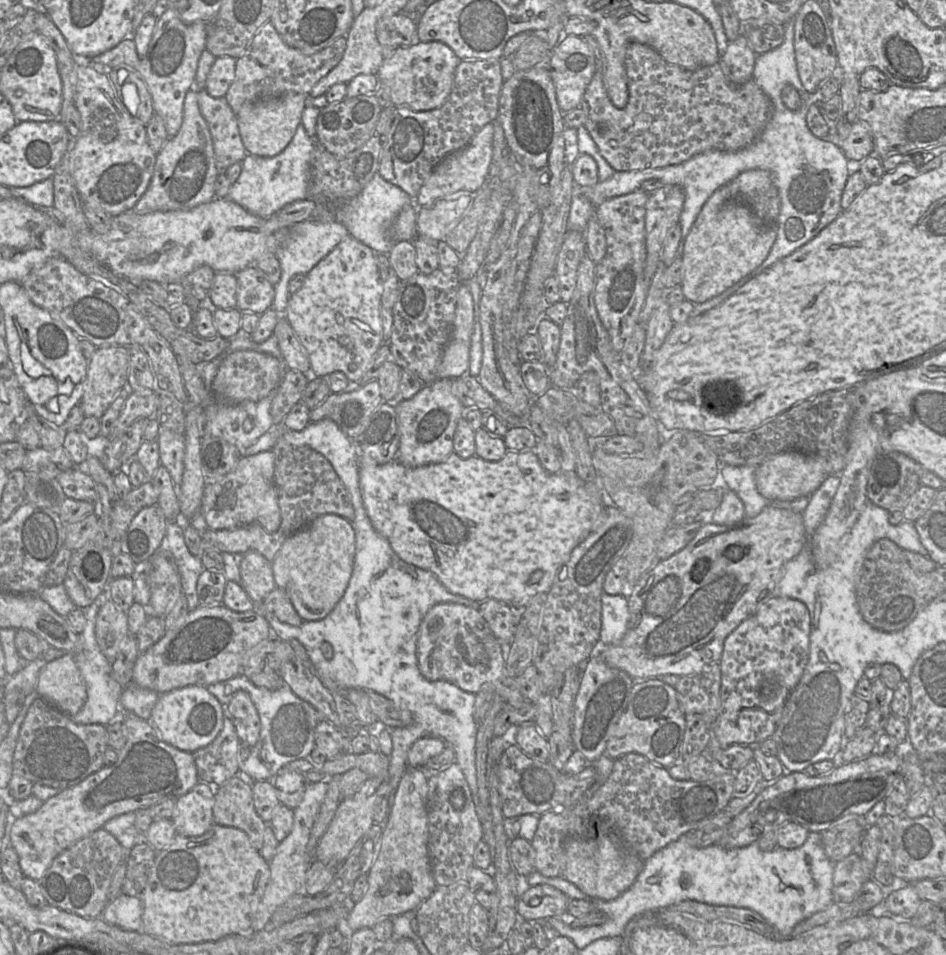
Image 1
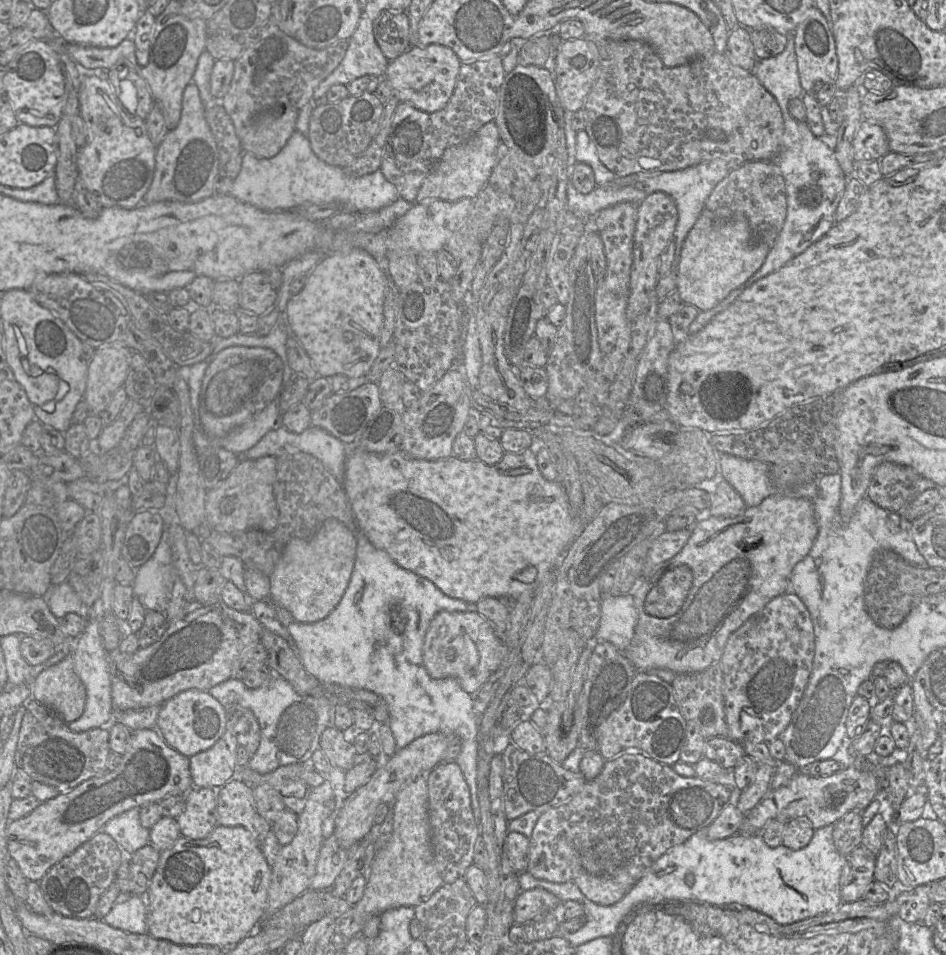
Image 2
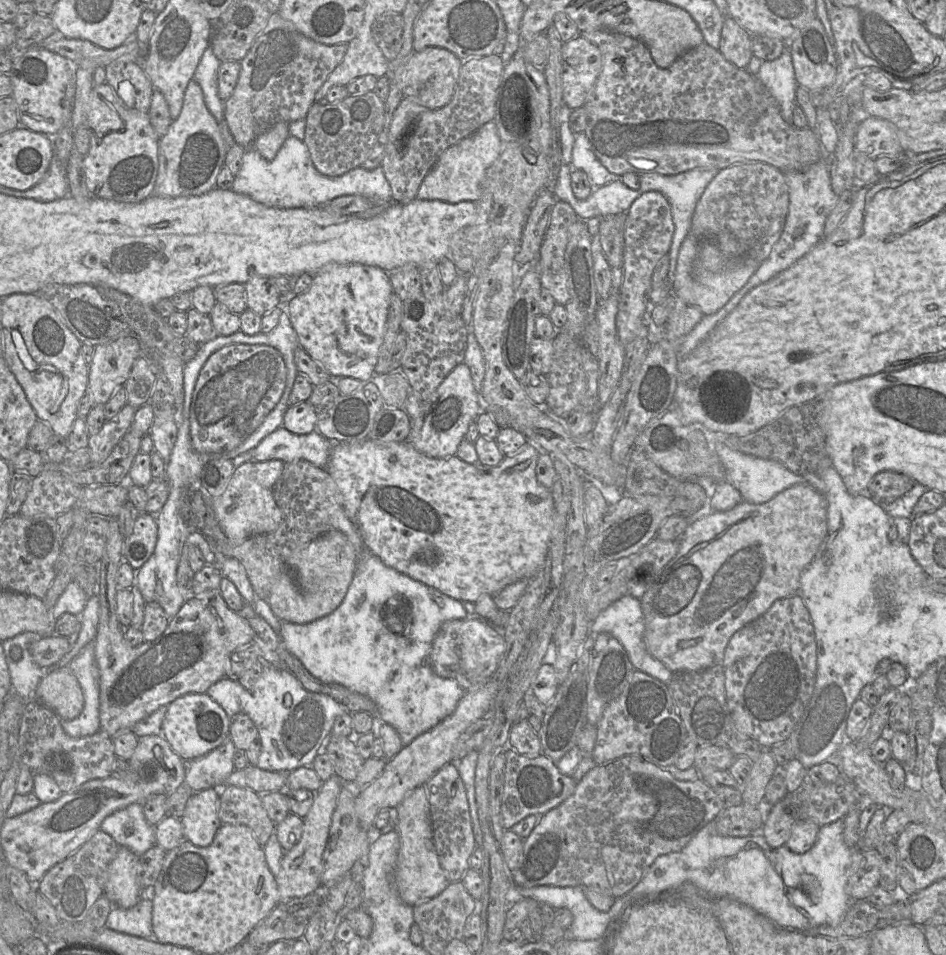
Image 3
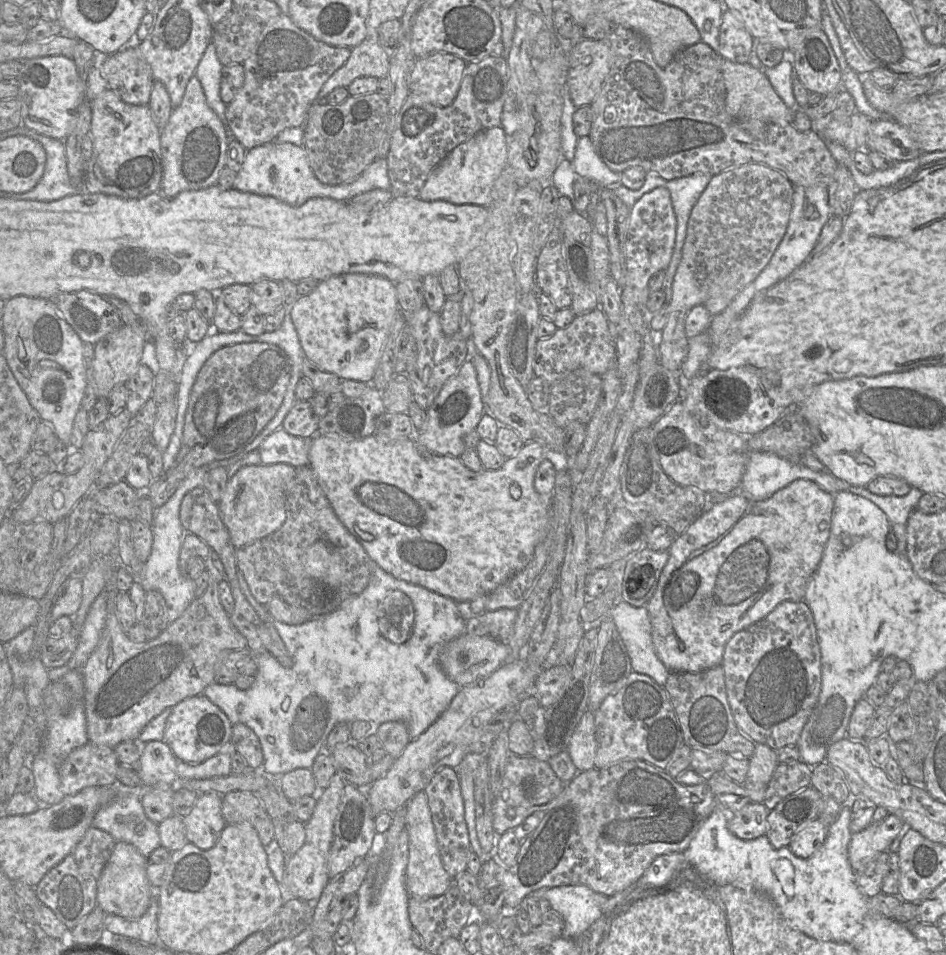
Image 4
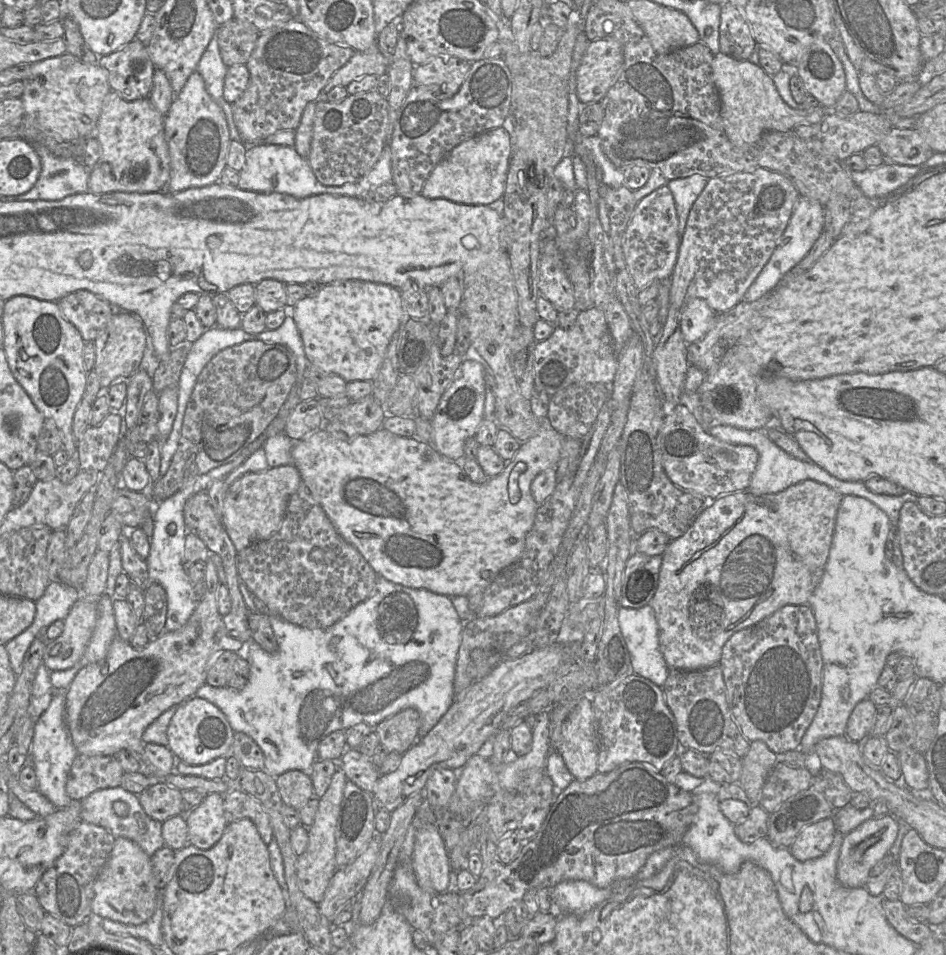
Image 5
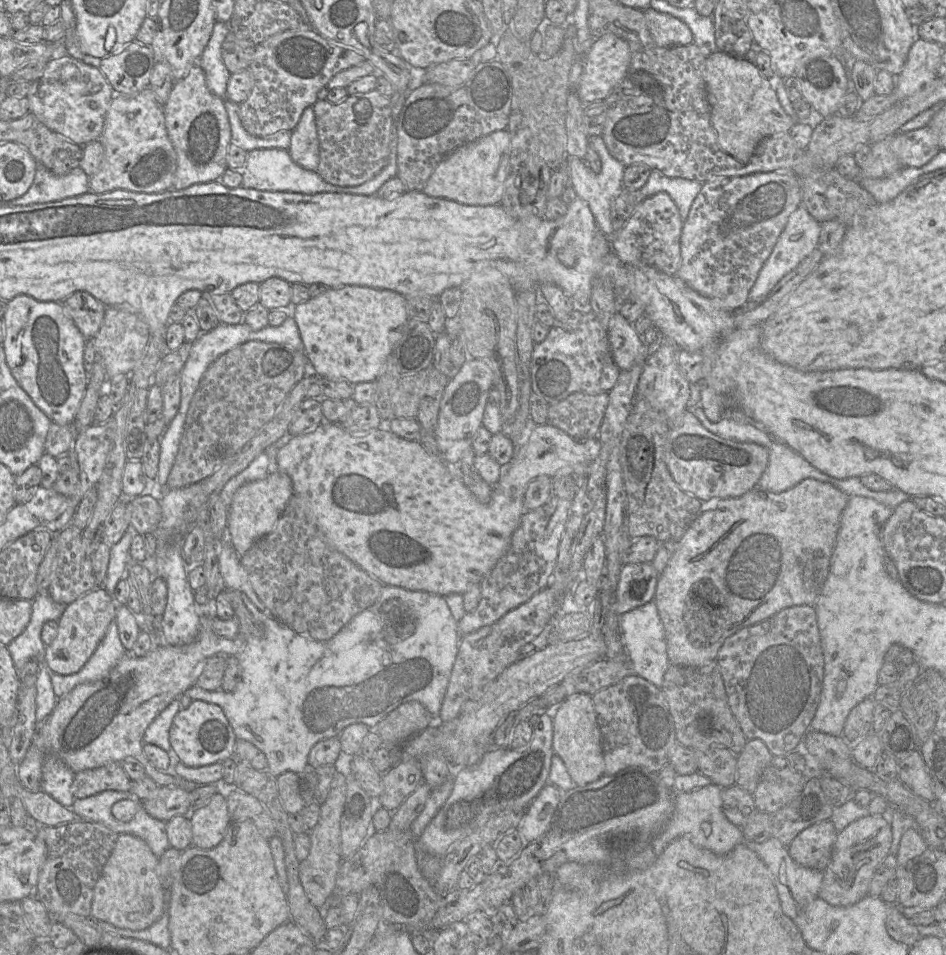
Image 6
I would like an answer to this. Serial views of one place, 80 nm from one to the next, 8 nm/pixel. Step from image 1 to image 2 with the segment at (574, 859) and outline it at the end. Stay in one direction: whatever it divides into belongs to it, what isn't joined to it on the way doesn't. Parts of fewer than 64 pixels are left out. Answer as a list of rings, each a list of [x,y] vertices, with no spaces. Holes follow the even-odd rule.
[[[579,874],[573,882],[591,901],[601,906],[610,906],[621,900],[631,889],[616,883],[609,875]]]

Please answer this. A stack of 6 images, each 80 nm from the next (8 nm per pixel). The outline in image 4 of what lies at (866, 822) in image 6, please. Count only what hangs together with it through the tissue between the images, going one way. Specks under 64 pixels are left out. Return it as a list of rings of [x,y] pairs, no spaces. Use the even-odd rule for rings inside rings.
[[[889,814],[881,822],[871,823],[862,831],[853,833],[848,846],[848,857],[854,872],[863,871],[875,856],[887,851],[903,824],[899,817]]]

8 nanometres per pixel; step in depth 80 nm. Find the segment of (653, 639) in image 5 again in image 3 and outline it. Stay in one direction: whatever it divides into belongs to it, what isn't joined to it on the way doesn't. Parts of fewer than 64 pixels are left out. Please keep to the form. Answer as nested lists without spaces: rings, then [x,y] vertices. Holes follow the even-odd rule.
[[[629,594],[624,595],[619,600],[612,603],[591,623],[591,632],[594,636],[602,632],[607,632],[621,642],[635,670],[644,672],[661,682],[668,684],[673,676],[673,672],[671,672],[662,662],[649,654],[643,638],[644,631],[644,615],[640,600]]]

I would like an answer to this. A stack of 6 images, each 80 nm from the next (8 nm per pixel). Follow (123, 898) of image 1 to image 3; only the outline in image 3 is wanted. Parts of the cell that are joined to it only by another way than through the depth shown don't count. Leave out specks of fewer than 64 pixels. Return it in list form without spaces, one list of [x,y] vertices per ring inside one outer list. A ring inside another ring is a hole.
[[[153,887],[143,889],[140,901],[130,909],[113,906],[105,922],[105,927],[145,939],[153,938],[152,889]]]

